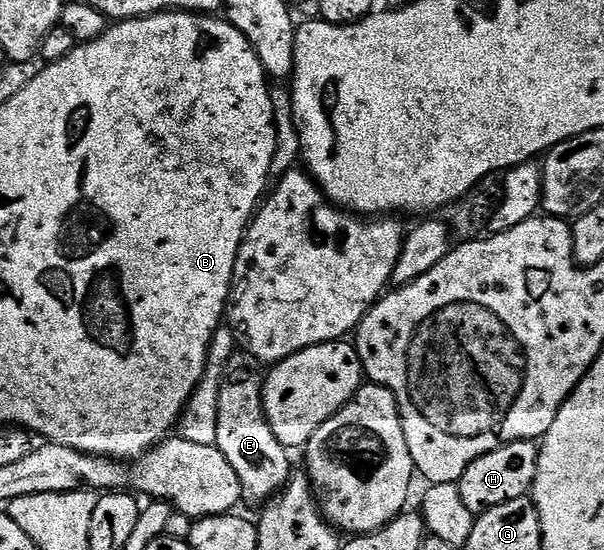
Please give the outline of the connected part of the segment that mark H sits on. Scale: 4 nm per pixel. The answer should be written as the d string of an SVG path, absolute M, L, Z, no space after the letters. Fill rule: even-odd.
M513 441L488 455L480 455L480 459L473 461L456 482L460 499L464 499L468 511L477 515L487 513L492 507L500 507L500 503L525 497L534 488L537 462L538 445L534 441Z

